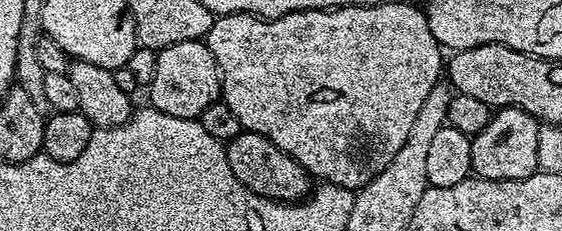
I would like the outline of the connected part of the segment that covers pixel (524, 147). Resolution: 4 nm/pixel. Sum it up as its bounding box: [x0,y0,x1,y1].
[471,106,539,180]

